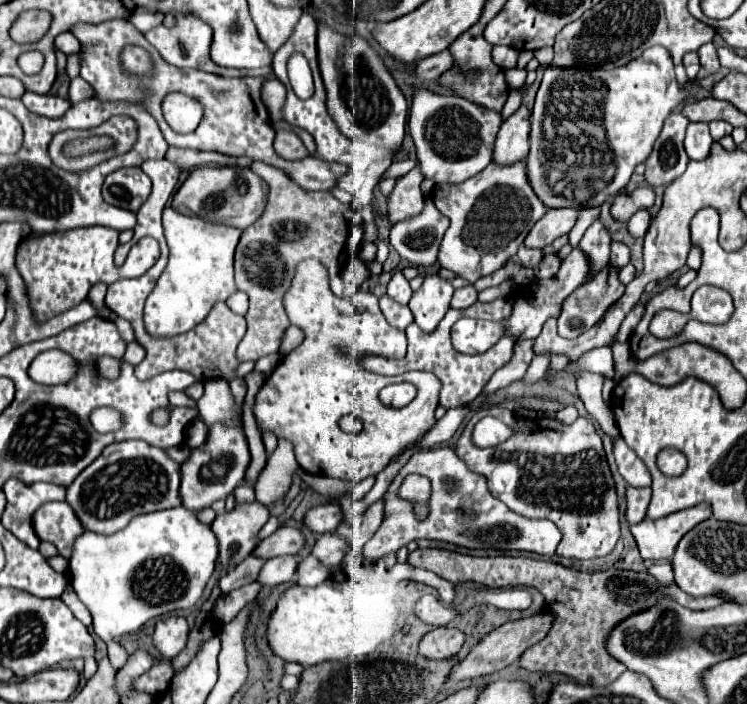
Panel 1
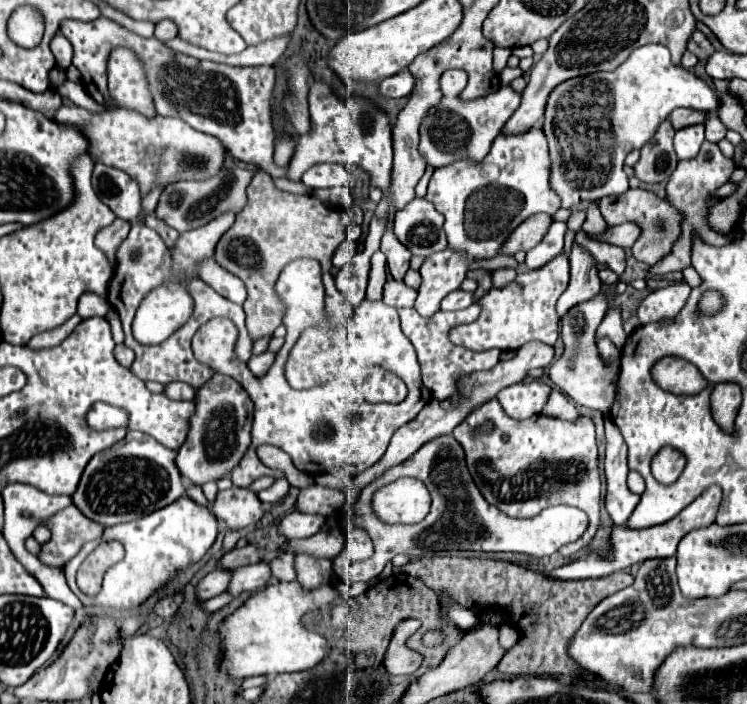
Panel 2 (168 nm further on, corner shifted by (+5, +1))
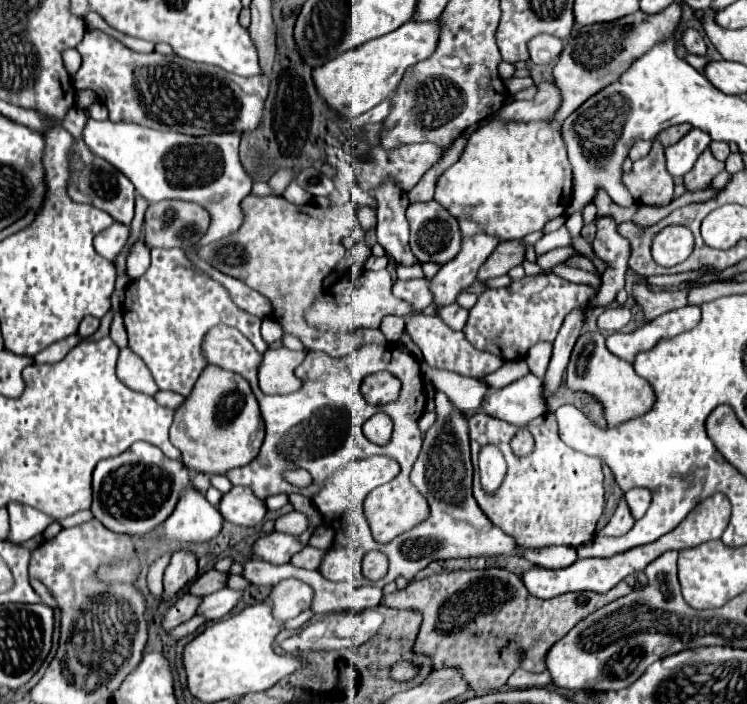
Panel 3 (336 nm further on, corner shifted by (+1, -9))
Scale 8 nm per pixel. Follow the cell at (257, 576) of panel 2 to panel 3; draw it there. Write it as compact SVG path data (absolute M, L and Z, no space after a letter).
M222 588L210 596L204 596L202 600L202 608L198 610L198 614L202 614L208 620L220 620L222 616L230 614L232 608L242 600L244 590L232 590L232 588Z

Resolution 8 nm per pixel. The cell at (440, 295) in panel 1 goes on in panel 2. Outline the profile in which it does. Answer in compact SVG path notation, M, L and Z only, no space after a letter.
M450 248L428 256L420 268L422 284L418 288L418 298L414 304L418 314L426 318L436 314L440 310L442 298L460 288L474 260L476 258L470 254L454 252Z

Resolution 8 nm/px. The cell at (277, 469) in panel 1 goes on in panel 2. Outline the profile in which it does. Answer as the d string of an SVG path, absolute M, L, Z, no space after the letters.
M282 478L282 480L276 480L274 486L270 486L268 490L258 492L258 498L260 498L264 504L276 504L278 500L282 500L282 498L288 494L288 488L290 488L288 480Z

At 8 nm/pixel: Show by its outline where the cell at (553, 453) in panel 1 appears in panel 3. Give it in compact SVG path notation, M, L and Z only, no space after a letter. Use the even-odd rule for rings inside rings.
M476 412L474 416L470 416L468 426L474 464L474 498L494 526L514 536L518 546L522 548L548 544L580 548L594 538L596 524L604 510L602 462L594 456L586 456L566 446L558 436L554 414L546 414L530 422L530 432L536 440L536 448L526 458L518 458L510 450L510 438L514 436L516 426L494 416L486 416L484 412ZM484 444L498 446L508 462L504 482L494 494L484 492L478 478L478 452Z

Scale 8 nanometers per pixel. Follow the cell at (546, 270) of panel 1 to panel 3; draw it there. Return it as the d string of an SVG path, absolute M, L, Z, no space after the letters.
M562 226L562 228L558 228L556 232L544 234L544 236L534 244L534 250L536 250L538 256L542 256L542 254L546 254L546 252L558 248L558 246L568 246L568 244L570 244L570 234L568 234L566 226Z

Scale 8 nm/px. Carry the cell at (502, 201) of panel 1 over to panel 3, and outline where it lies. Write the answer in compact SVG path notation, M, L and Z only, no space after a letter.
M488 120L476 128L470 136L460 160L452 164L436 184L438 204L458 220L462 238L470 238L478 232L498 236L504 240L518 240L526 234L542 230L550 220L562 216L572 196L572 166L566 158L566 146L560 136L560 130L550 122L520 122L520 124L502 124Z

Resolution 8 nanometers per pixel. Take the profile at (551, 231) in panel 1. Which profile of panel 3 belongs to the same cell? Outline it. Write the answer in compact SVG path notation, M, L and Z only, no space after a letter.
M522 240L500 242L498 248L494 248L490 258L486 260L486 264L480 268L478 280L488 280L508 274L510 268L522 266L524 260L526 260L526 244Z

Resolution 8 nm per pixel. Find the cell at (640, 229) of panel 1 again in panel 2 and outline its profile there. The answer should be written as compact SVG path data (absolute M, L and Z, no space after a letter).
M632 222L618 224L618 226L606 226L602 234L592 234L590 238L618 246L618 248L630 248L638 238L638 226L634 226Z

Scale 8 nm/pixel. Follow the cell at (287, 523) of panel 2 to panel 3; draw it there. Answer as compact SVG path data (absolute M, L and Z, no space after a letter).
M272 532L262 536L254 544L254 554L270 564L286 564L294 554L298 554L306 544L298 540L294 534L286 532Z

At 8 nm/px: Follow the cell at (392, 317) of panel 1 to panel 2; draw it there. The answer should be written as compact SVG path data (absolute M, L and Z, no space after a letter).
M386 280L386 284L384 284L384 304L388 304L388 306L412 308L416 296L418 296L418 290L406 286L404 282Z

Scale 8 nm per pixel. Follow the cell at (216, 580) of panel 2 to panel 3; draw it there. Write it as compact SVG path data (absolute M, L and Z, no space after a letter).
M182 594L166 612L166 618L164 618L164 628L166 630L172 630L176 626L180 626L182 622L190 620L198 608L202 604L202 598L200 596L194 596L194 594Z

